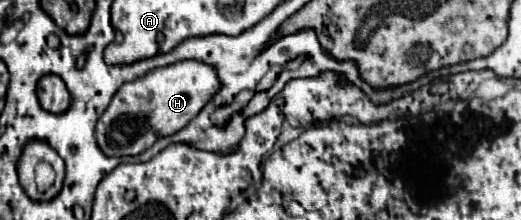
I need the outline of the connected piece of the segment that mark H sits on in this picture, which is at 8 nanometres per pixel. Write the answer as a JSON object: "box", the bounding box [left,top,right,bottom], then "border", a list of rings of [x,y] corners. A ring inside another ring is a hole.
{"box":[96,59,220,155],"border":[[[182,59],[172,65],[152,69],[144,77],[124,83],[116,91],[110,105],[98,119],[96,141],[106,155],[138,155],[152,147],[158,135],[174,135],[186,127],[218,93],[218,89],[220,81],[216,69],[196,59]]]}

